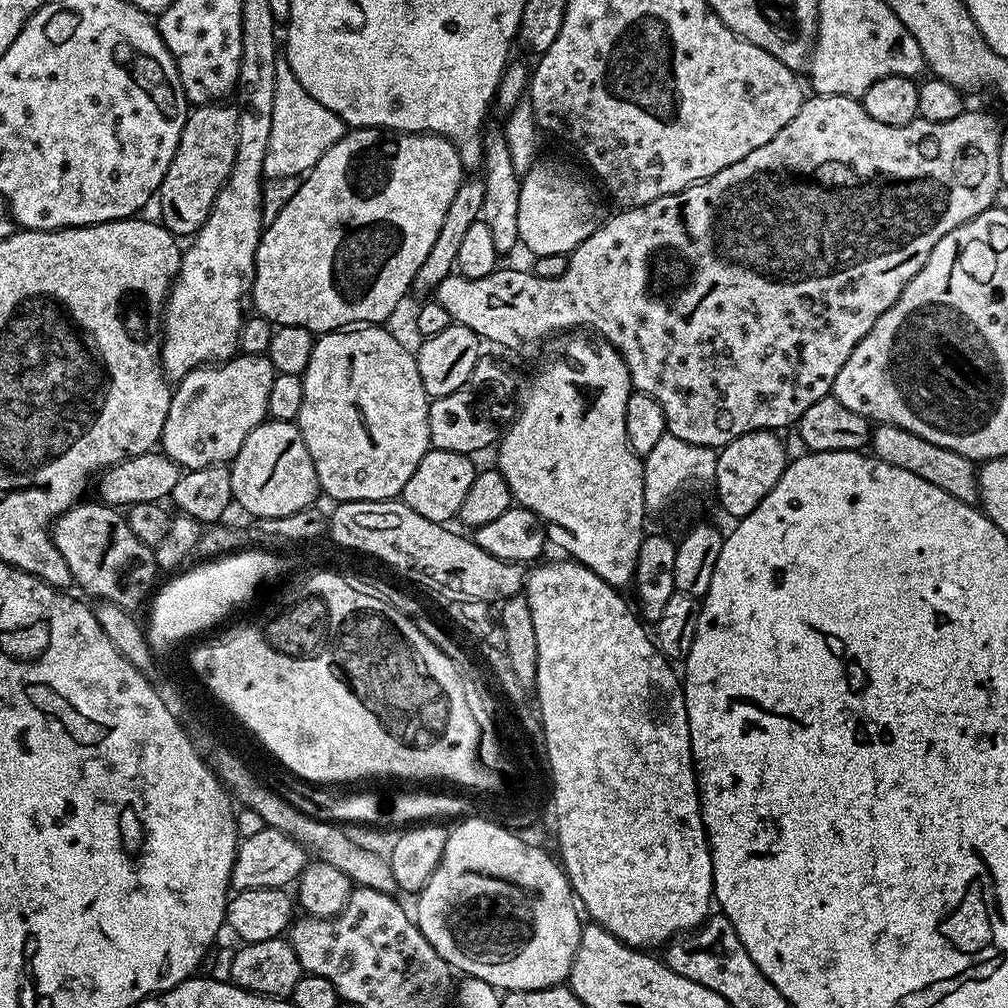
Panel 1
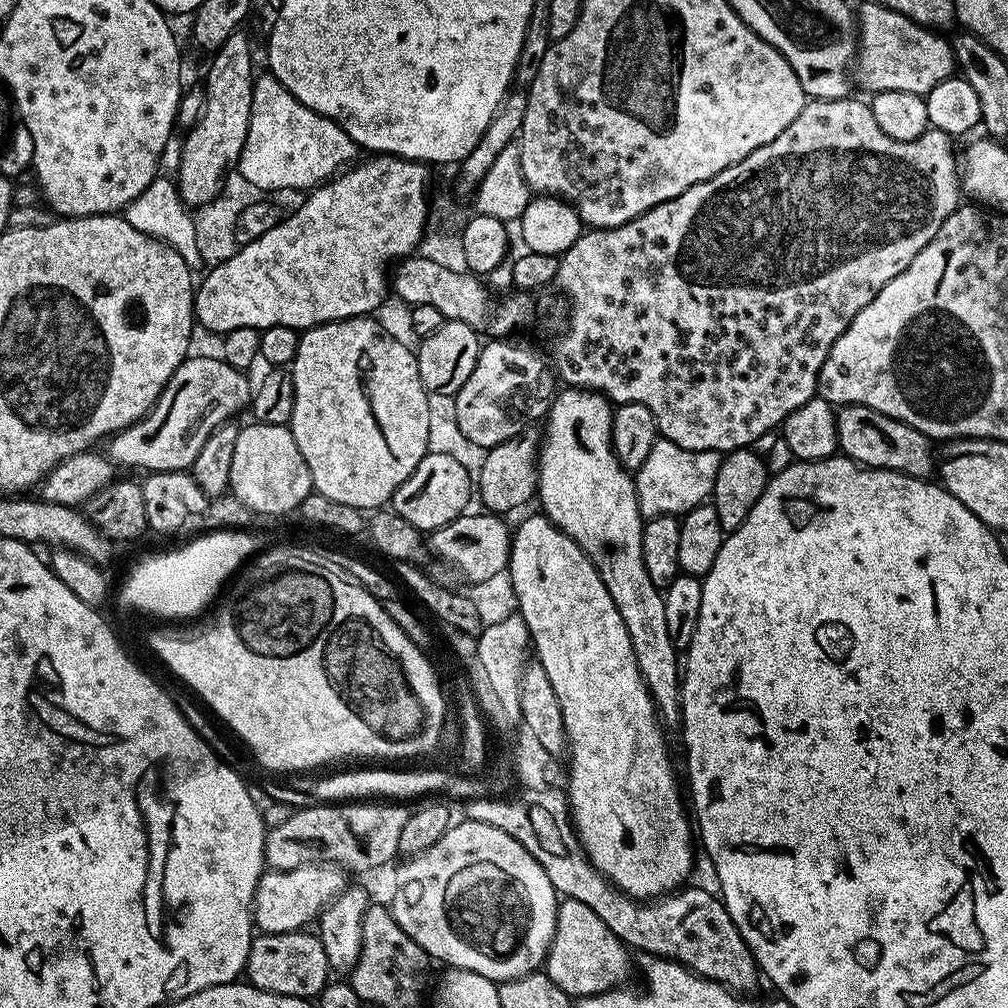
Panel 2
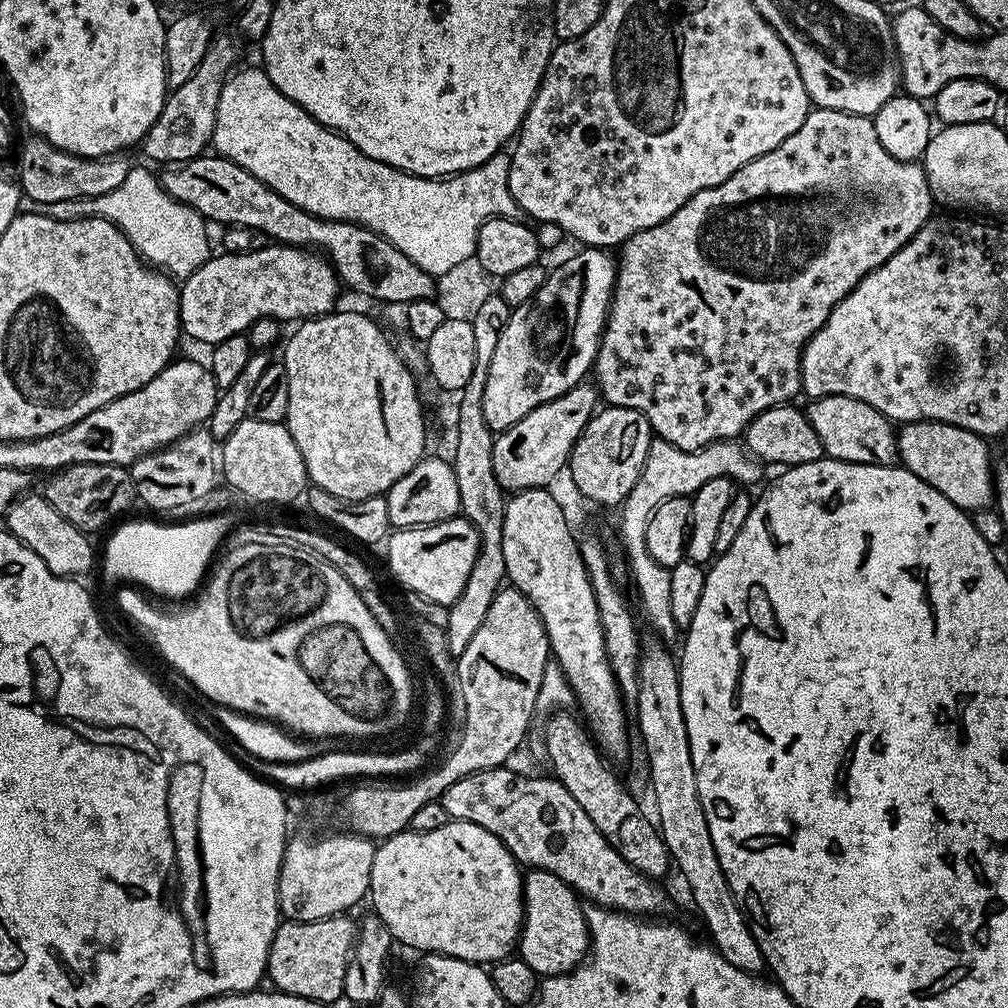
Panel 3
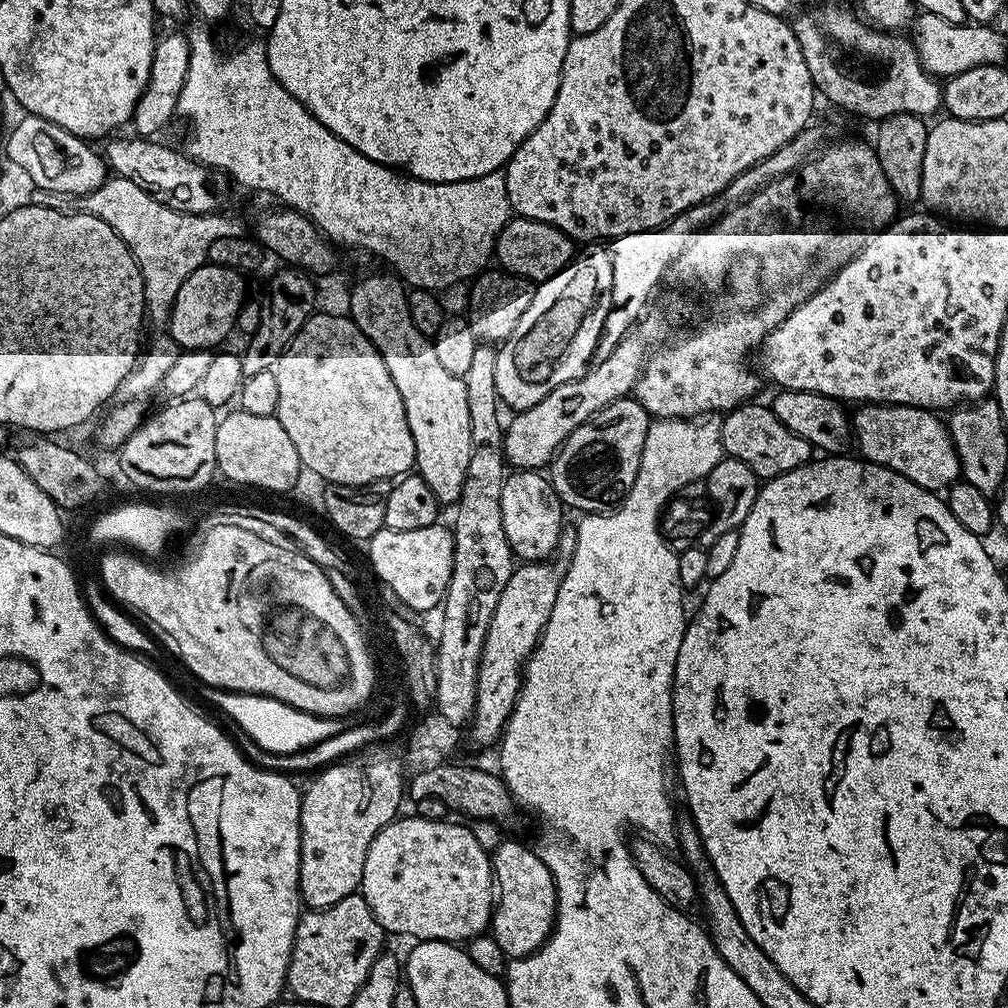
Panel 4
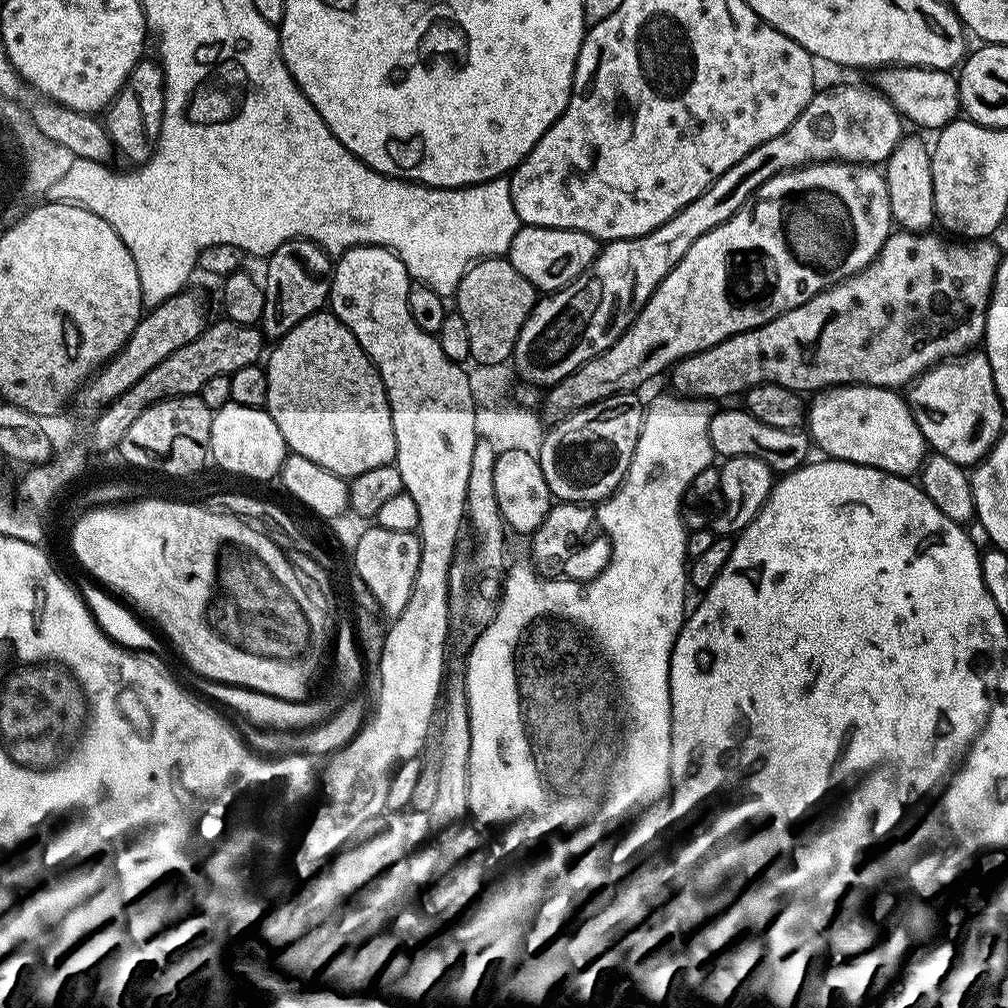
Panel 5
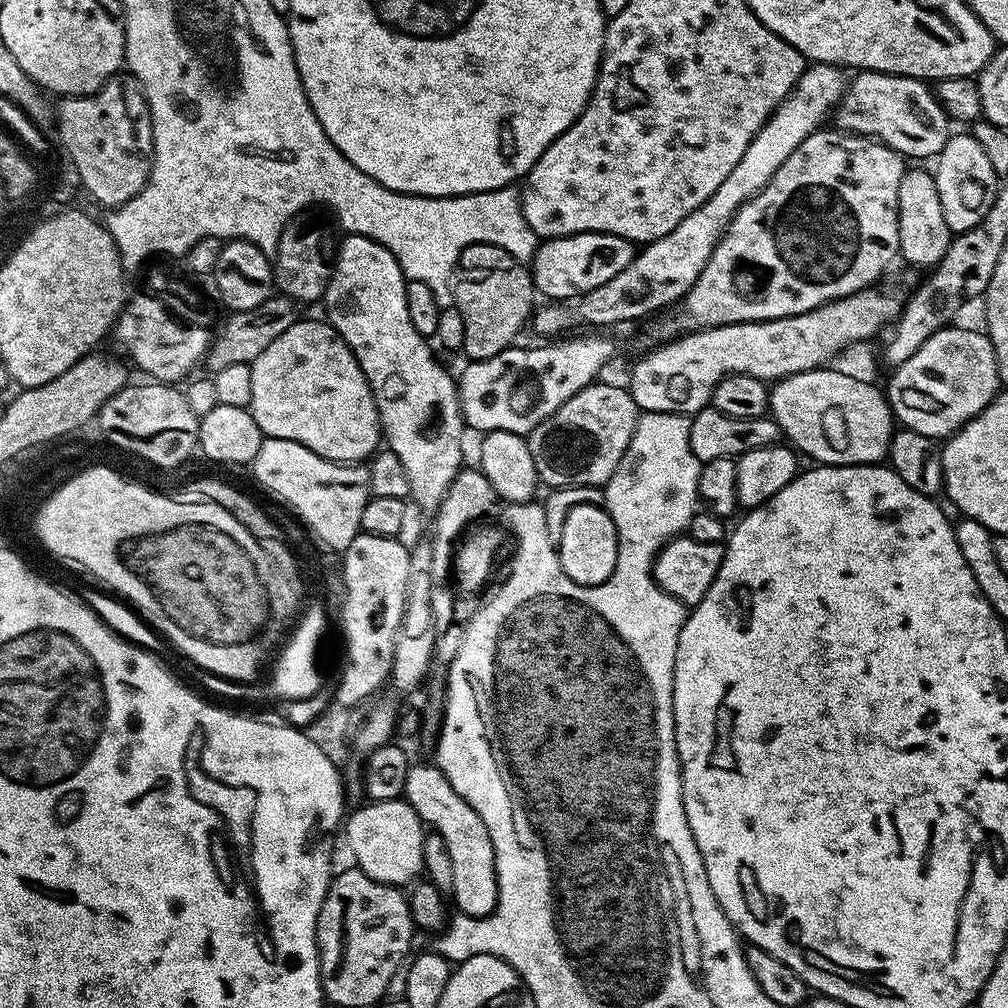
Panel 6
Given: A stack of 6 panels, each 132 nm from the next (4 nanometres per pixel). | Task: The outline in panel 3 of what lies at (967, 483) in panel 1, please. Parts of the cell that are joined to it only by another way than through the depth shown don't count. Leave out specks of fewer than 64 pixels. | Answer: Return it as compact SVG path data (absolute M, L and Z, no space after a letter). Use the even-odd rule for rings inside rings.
M818 396L807 405L808 421L824 447L825 457L855 464L891 464L898 460L897 429L874 406L849 396Z

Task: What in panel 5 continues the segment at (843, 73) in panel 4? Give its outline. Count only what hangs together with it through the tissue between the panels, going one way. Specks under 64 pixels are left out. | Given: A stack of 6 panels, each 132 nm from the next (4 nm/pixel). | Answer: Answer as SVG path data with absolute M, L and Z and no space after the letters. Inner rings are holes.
M882 68L875 73L876 91L889 100L909 125L939 130L961 115L958 79L942 68Z

